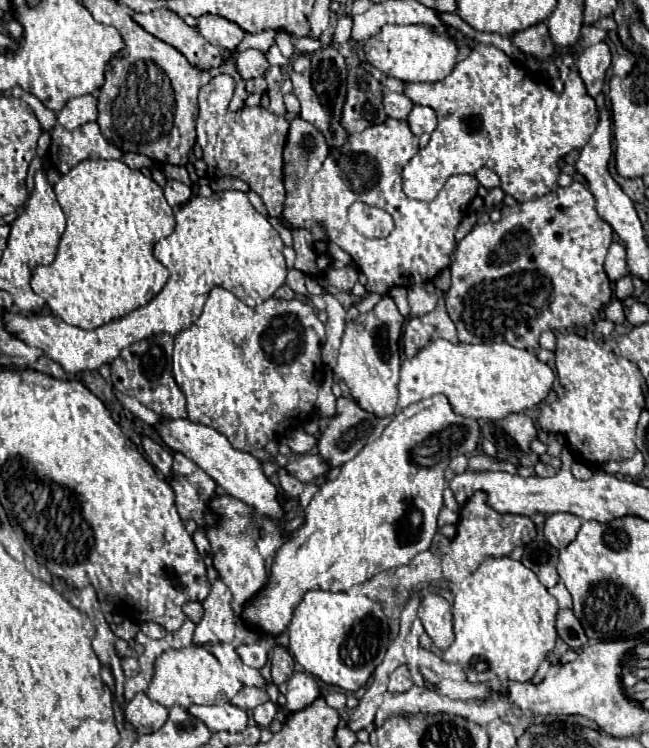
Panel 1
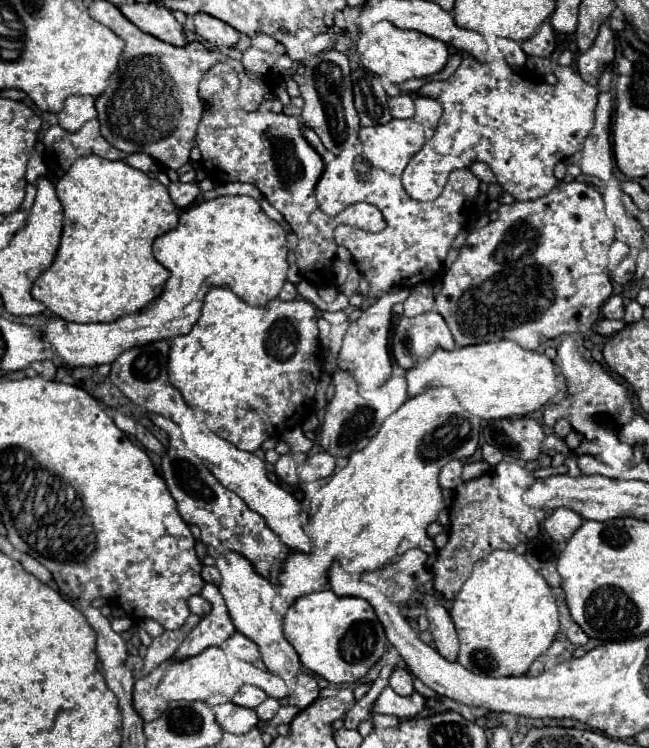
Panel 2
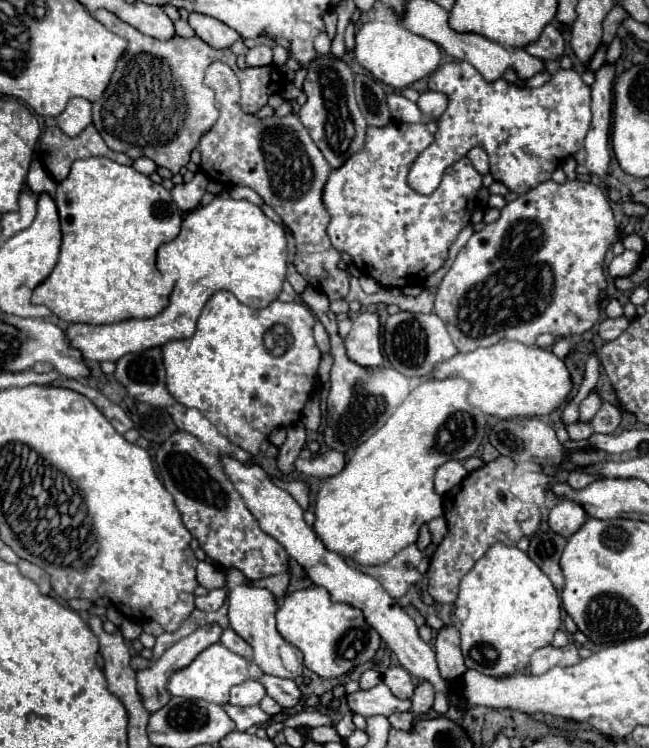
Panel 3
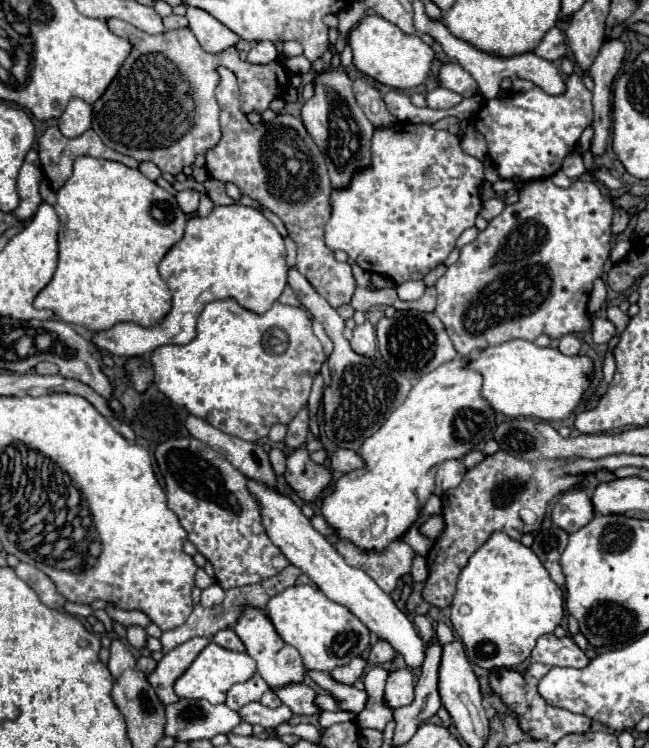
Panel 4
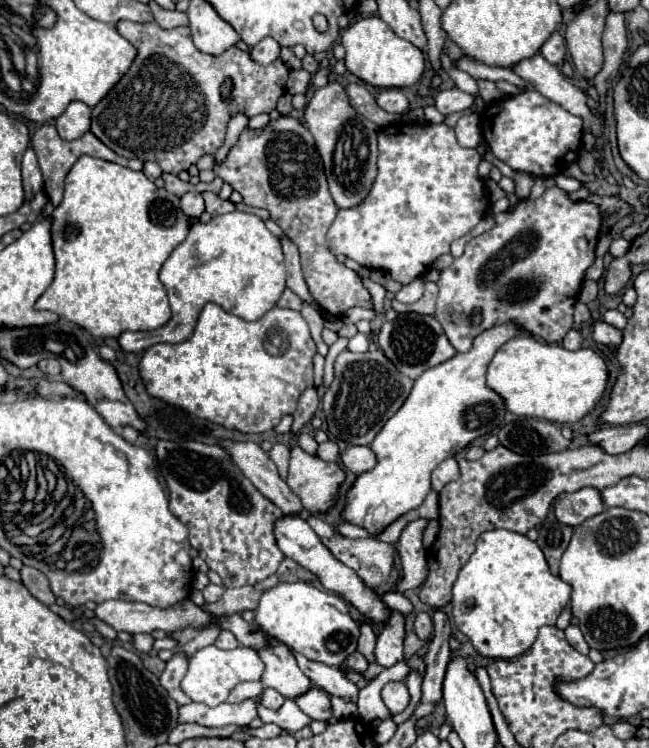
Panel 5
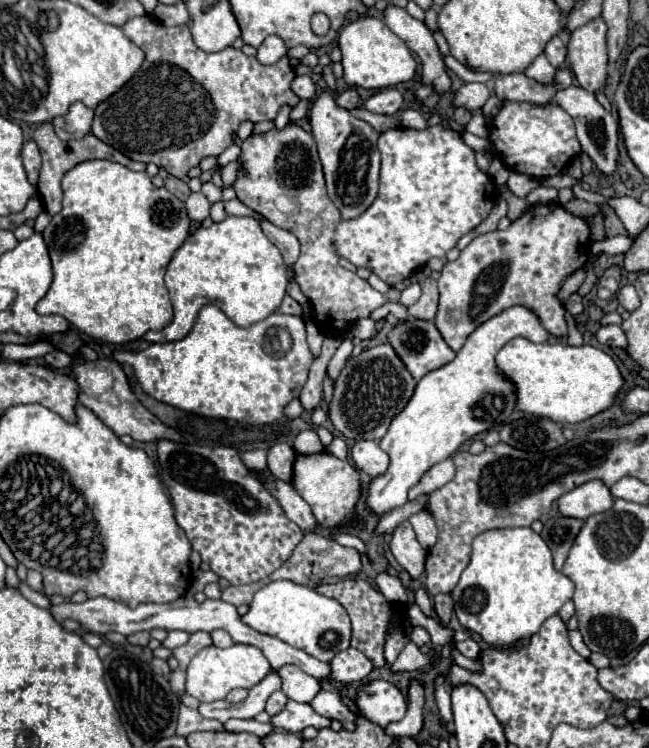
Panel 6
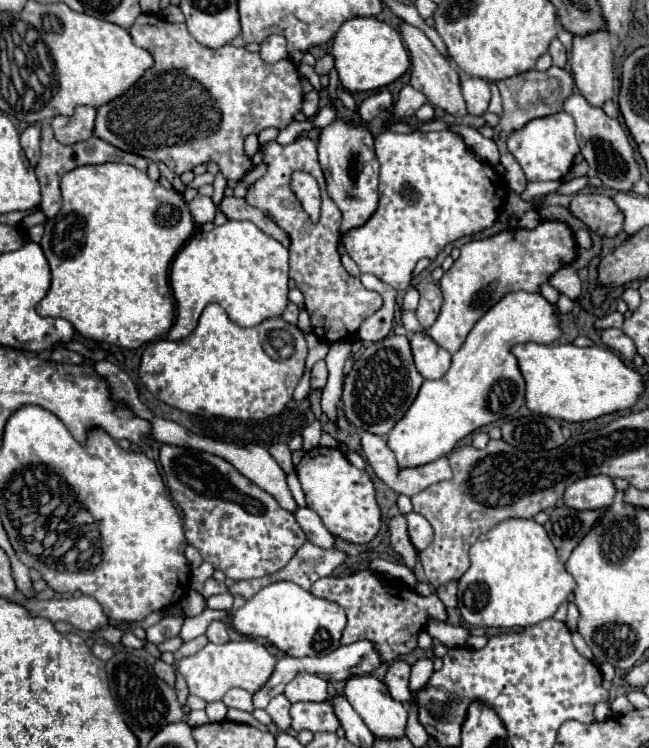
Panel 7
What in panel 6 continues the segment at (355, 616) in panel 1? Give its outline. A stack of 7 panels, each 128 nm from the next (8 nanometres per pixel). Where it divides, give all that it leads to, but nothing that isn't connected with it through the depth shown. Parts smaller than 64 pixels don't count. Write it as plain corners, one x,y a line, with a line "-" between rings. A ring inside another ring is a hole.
278,580
272,584
266,584
254,594
254,600
250,604
250,612
242,616
242,620
262,632
280,638
282,642
304,650
306,654
330,662
336,652
346,650
350,646
352,638
352,628
350,628
350,618
344,610
344,606
328,596
318,594
314,588
294,584
290,580

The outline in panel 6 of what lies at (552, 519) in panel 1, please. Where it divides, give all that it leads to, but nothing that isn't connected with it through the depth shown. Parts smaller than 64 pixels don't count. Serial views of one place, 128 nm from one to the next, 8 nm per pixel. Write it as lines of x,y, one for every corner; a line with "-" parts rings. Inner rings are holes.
590,480
558,498
560,514
568,518
580,518
580,520
606,512
608,508
612,508
612,504
614,498
600,480

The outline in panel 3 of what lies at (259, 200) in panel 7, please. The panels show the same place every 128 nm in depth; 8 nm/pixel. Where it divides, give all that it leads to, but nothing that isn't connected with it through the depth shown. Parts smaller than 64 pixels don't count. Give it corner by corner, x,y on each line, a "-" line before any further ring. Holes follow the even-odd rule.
212,62
208,66
204,84
208,84
216,94
220,118
200,138
198,150
202,154
202,172
222,186
248,186
256,190
292,230
298,250
294,258
296,270
310,286
322,290
328,300
346,298
348,272
338,270
338,250
332,248
326,234
330,214
322,204
322,190
330,174
330,164
312,142
300,118
296,114
288,114
284,118
256,118
242,112
238,78
224,62

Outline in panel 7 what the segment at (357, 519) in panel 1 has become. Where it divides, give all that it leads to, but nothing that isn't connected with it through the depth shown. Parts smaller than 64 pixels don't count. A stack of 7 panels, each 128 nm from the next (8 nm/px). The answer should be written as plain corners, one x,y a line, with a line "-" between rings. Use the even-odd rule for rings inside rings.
528,292
506,294
470,330
462,348
452,356
452,366
442,376
444,382
424,380
424,384
422,384
416,400
408,408
408,412
390,430
386,442
388,442
388,448
396,454
398,468
416,468
416,466
434,462
434,460
446,456
448,452
452,452
452,448
464,436
472,434
474,430
516,414
518,408
524,404
524,378
518,370
516,358
512,356
510,348
514,344
520,344
520,342
552,344
558,338
560,338
560,326
558,326
558,316
556,316
554,304
550,304
542,294
528,294

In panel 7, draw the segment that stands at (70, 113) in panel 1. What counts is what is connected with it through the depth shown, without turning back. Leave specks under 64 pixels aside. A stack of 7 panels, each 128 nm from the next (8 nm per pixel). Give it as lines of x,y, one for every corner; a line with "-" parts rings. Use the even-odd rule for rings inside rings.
78,106
72,116
56,116
52,120
54,136
62,144
76,144
88,140
94,132
96,110
92,106

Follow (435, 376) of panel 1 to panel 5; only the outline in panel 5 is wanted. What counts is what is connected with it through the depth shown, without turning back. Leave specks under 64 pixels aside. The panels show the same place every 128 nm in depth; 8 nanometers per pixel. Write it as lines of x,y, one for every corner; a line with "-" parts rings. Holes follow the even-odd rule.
518,334
502,344
488,364
486,376
488,388
502,396
508,412
560,424
570,424
584,418
602,398
606,382
606,364
594,350
580,348
570,352
562,346
538,342
528,334

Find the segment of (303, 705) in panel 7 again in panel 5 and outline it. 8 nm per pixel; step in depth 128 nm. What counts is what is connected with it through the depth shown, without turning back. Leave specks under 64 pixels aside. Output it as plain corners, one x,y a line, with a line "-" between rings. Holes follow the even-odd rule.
286,700
278,710
268,710
264,708
262,704
256,706
258,710
258,718
268,724
278,724
282,730
288,730
288,732
296,732
296,730
302,730
304,726
308,726
312,720
296,706
294,700

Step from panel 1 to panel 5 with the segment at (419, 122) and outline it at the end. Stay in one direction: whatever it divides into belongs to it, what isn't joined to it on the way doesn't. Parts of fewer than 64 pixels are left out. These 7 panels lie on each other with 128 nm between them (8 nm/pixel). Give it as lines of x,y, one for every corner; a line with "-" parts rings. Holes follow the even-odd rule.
450,88
450,90
442,90
436,96
434,102
436,110
442,114
452,114
452,112
464,112
468,108
474,106
474,98
458,88

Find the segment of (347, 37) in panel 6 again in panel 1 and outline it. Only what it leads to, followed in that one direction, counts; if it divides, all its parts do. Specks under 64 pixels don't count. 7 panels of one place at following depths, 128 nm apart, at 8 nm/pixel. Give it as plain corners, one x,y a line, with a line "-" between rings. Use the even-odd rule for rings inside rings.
386,24
366,42
364,54
366,62
370,62
382,74
394,76
402,82
440,82
456,66
458,45
450,38
450,34
440,34
426,24

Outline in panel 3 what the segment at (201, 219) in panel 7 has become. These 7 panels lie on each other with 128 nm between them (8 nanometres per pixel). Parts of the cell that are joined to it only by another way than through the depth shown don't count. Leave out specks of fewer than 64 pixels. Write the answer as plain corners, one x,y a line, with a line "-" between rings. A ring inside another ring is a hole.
196,172
192,182
178,184
178,186
172,188
172,200
174,200
174,204
180,210
184,210
184,212
194,210
200,204
204,192
206,192
206,184
208,184
206,174
204,172

